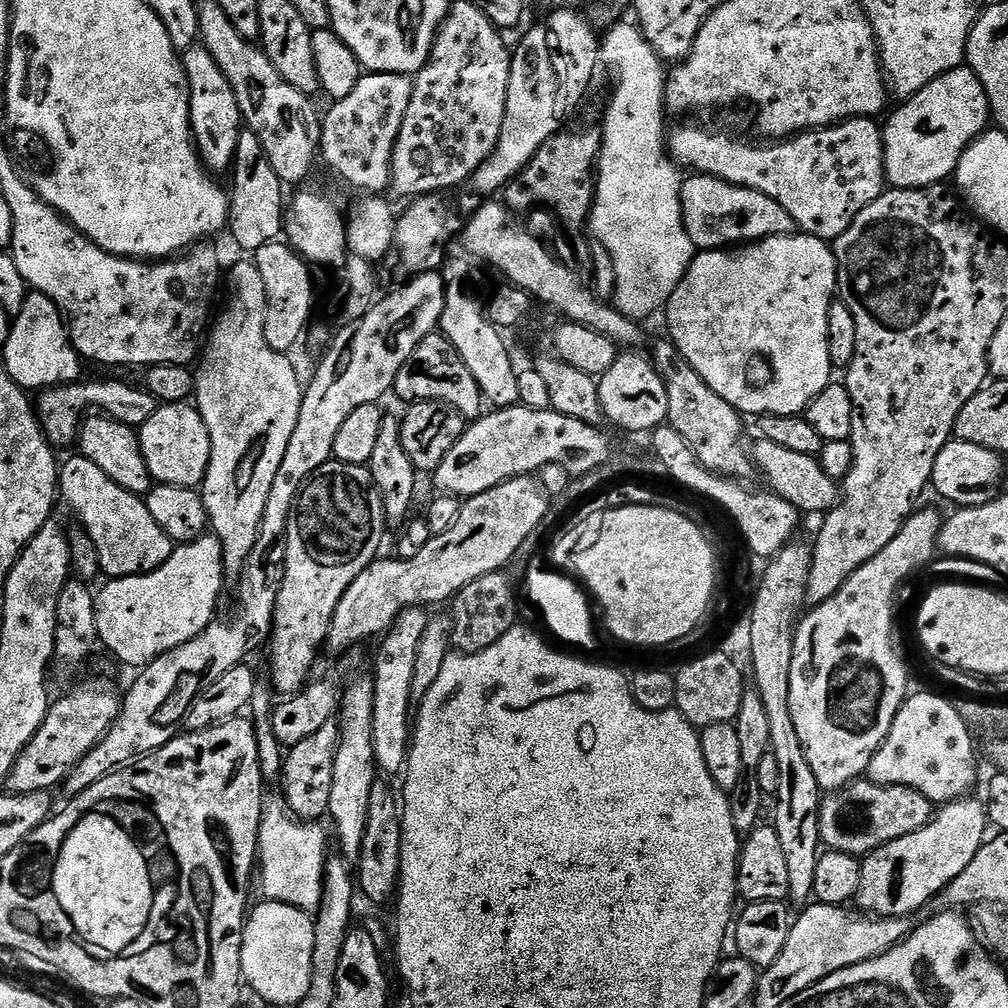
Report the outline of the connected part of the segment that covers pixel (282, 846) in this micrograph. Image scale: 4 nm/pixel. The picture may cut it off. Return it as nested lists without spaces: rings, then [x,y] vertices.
[[[265,799],[264,813],[260,819],[260,847],[258,849],[258,884],[264,891],[264,900],[273,900],[300,908],[306,913],[315,913],[322,902],[322,890],[324,889],[324,832],[321,825],[316,822],[305,822],[297,820],[288,811],[283,799]]]

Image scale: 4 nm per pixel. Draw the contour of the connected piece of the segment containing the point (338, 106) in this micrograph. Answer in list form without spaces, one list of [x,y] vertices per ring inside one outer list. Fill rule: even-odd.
[[[370,72],[361,75],[360,80],[346,94],[346,98],[335,101],[328,113],[324,112],[321,126],[321,142],[319,159],[324,162],[336,176],[341,176],[352,188],[357,188],[360,194],[380,194],[392,183],[392,155],[396,145],[396,136],[402,130],[402,118],[406,118],[406,106],[410,106],[412,97],[412,76],[402,74],[386,74],[385,72]]]

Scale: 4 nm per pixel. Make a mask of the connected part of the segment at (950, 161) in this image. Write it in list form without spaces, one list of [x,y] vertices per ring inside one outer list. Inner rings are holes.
[[[961,66],[934,78],[930,86],[918,90],[918,94],[907,97],[904,104],[883,125],[884,133],[884,169],[888,175],[887,183],[892,188],[931,188],[945,183],[944,179],[955,173],[962,154],[972,141],[977,140],[990,124],[988,95],[975,72],[967,66]]]

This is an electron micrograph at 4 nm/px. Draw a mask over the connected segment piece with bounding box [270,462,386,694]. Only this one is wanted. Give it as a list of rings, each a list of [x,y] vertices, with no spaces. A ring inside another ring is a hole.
[[[329,462],[304,483],[288,519],[284,581],[270,633],[270,681],[277,693],[295,694],[309,683],[316,651],[332,628],[334,610],[338,610],[350,582],[381,555],[384,532],[382,498],[365,465]]]

